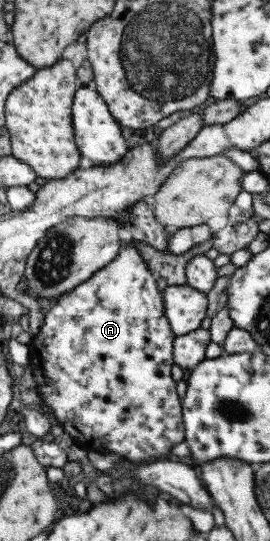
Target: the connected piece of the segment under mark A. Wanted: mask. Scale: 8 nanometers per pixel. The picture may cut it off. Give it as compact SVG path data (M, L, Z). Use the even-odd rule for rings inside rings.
M128 239L128 244L121 246L117 257L112 262L102 267L81 285L69 290L69 293L61 294L51 310L48 310L42 317L44 318L43 325L28 343L30 347L29 365L32 368L39 396L44 397L46 405L54 413L59 426L72 437L73 444L77 444L80 448L85 448L89 452L105 455L117 454L132 463L168 459L168 456L171 456L172 446L185 441L185 427L182 420L181 400L177 394L177 382L172 379L170 374L174 362L173 342L175 334L165 315L163 296L158 291L156 274L146 264L145 259L138 252L138 248L132 244L132 240L129 242Z

